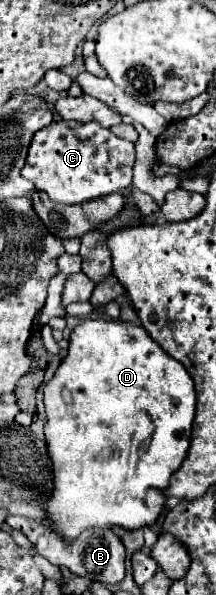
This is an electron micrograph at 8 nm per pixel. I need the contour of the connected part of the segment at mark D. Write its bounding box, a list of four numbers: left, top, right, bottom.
[41,319,195,541]

